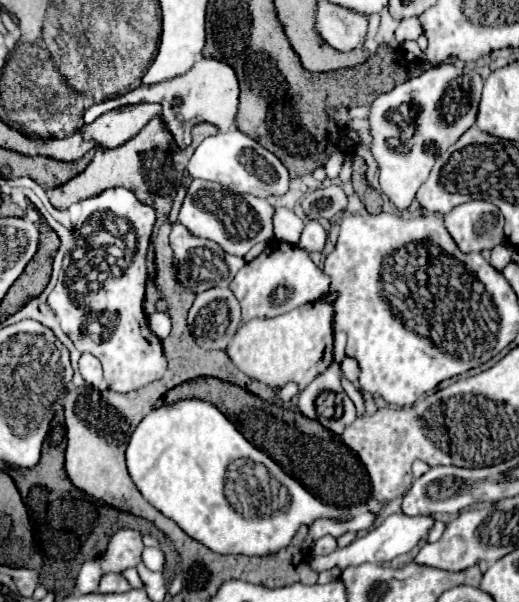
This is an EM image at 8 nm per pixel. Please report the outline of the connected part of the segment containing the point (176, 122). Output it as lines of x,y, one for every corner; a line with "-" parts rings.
200,58
186,74
164,80
160,84
148,84
140,86
124,96
104,100
100,104
94,104
92,108
86,110
84,122
90,124
104,112
110,112
118,106
128,106
128,104
140,104
140,102
160,102
162,104
162,120
166,122
168,130
172,132
176,144
180,148
188,146
188,134
194,124
200,122
210,122
216,124
222,132
230,130
236,126
236,112
238,112
238,102
240,102
240,86
236,80
236,72
232,70
230,64
216,60
216,58

